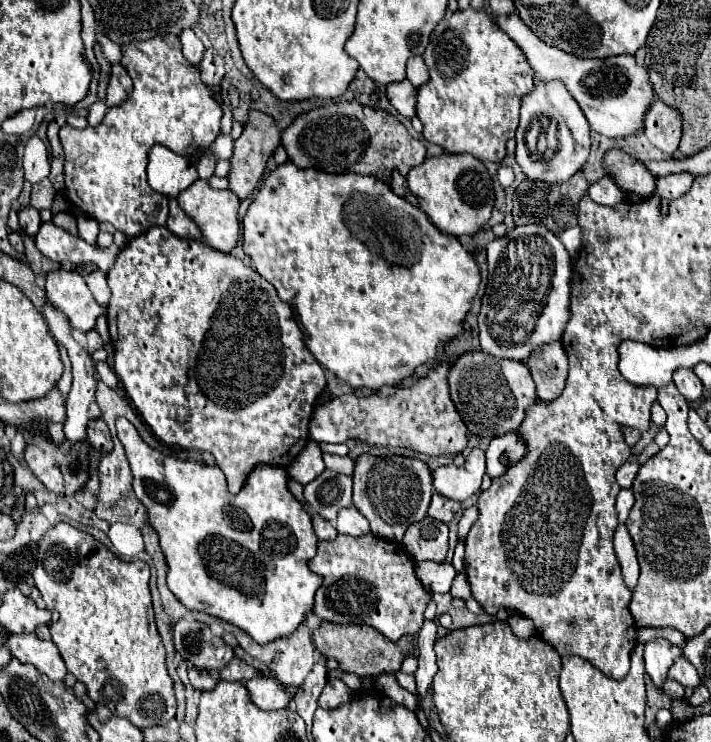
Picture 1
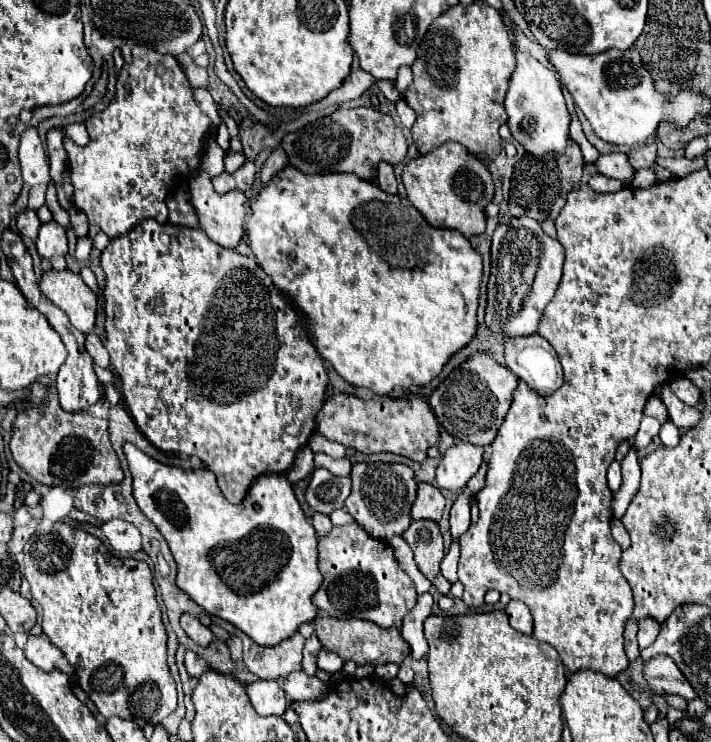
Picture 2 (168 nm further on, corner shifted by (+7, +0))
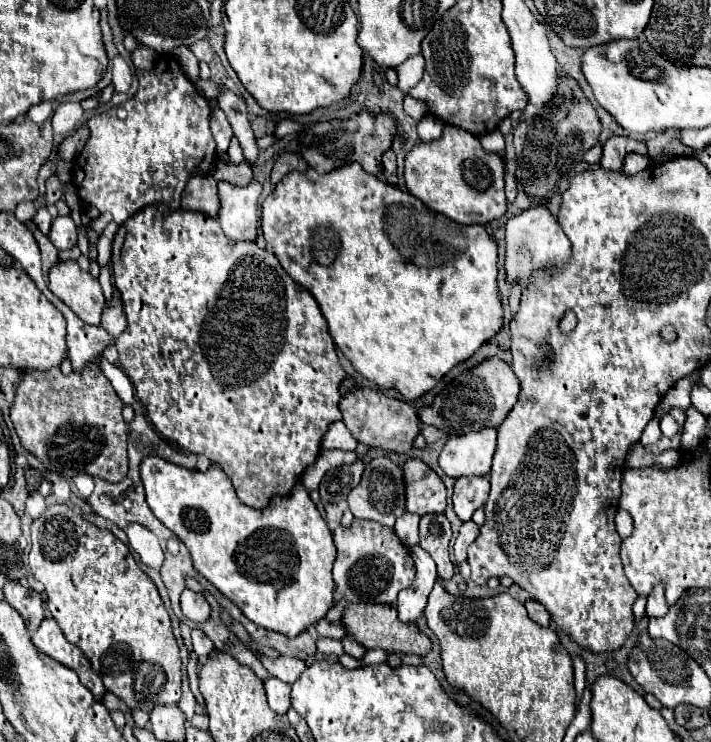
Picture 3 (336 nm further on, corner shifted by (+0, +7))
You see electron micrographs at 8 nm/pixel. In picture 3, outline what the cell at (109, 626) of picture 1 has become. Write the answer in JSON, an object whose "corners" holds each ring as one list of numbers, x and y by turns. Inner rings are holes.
{"corners":[[53,504,31,526,29,568,45,586,51,616,57,620,65,638,87,654,107,692,123,700,129,710,139,708,145,712,151,712,155,704,177,704,181,700,181,660,169,612,163,606,155,582,137,566,133,554,121,540,109,530,99,530,83,520,69,506]]}

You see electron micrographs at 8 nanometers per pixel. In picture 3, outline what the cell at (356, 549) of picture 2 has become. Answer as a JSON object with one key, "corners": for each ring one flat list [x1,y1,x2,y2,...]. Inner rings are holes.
{"corners":[[353,518,351,526,337,526,333,530,333,540,337,546,337,558,333,564,335,592,347,602,363,604,393,604,397,594,413,584,415,566,409,550,399,542,391,528,381,526,373,520]]}

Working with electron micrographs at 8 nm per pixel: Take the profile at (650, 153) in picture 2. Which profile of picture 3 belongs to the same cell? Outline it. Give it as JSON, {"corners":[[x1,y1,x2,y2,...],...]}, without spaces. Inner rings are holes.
{"corners":[[631,152,631,154,625,156,625,168,623,168,623,172,631,176,631,174,637,174,637,172,645,170,649,164,651,164,651,158,649,158,649,156,643,156,643,154,635,154,635,152]]}

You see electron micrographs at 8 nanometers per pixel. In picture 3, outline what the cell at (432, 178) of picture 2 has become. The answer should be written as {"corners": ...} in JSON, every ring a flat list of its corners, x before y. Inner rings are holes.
{"corners":[[443,126,443,136,433,142,417,142,405,158,405,182,413,196,435,212,459,224,487,224,507,210,503,190,503,160,487,154,479,138,457,128]]}

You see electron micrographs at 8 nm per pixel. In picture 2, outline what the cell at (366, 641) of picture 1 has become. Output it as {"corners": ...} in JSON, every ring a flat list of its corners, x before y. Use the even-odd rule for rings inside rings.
{"corners":[[318,615,314,625,314,633,318,635,322,647,326,651,332,651,340,655,344,661,354,661,354,663,396,663,400,665,408,655,410,655,410,645,402,639,400,631,396,627,382,629,374,625,372,621,364,619,336,619,336,617,324,617]]}

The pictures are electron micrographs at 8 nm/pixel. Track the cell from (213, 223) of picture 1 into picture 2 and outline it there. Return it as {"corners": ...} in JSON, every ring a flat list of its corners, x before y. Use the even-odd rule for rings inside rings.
{"corners":[[196,169,190,177,188,177,188,185,190,185,190,195,194,201,194,209,198,213,200,219,200,227,206,231,206,235,216,241,222,247,236,247,244,235,244,219,246,219,246,197,242,191,230,191,226,195,220,195,214,191,210,177,206,173,202,173,202,169]]}

